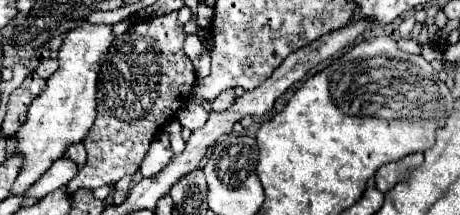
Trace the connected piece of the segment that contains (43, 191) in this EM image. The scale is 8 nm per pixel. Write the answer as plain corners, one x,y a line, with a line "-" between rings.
64,158
56,164
52,164
52,172
48,172
48,176
44,176
44,180
40,180
40,184
36,184
36,188
32,188
32,192
28,192
30,198
44,198
46,194
66,186
78,172
78,166
70,160

